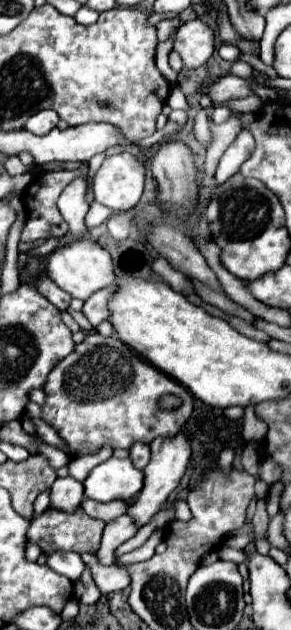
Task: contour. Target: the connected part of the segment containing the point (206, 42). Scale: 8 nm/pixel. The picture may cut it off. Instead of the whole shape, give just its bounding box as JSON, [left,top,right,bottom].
[173,18,215,68]

